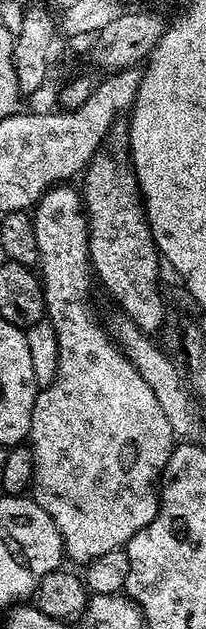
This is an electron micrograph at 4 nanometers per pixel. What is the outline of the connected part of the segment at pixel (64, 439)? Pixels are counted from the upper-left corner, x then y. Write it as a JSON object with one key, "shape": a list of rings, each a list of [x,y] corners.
{"shape":[[[55,185],[42,194],[32,211],[34,228],[36,229],[36,245],[40,260],[40,278],[42,292],[46,302],[45,318],[52,325],[56,333],[56,345],[58,346],[58,364],[54,379],[47,387],[39,390],[36,401],[32,405],[32,425],[28,436],[29,446],[34,452],[34,482],[32,484],[32,498],[52,517],[56,523],[56,529],[62,534],[62,550],[65,558],[79,565],[90,563],[103,553],[121,551],[129,539],[132,538],[144,525],[148,525],[156,517],[158,512],[158,492],[162,470],[168,465],[168,457],[173,453],[176,446],[176,436],[172,425],[168,425],[168,417],[164,417],[164,409],[160,409],[160,401],[156,401],[156,393],[152,393],[152,385],[136,373],[132,361],[124,357],[124,353],[118,344],[114,342],[109,330],[94,320],[94,311],[90,308],[90,279],[92,283],[92,268],[90,265],[90,233],[86,226],[86,213],[82,205],[82,196],[77,186]]]}

